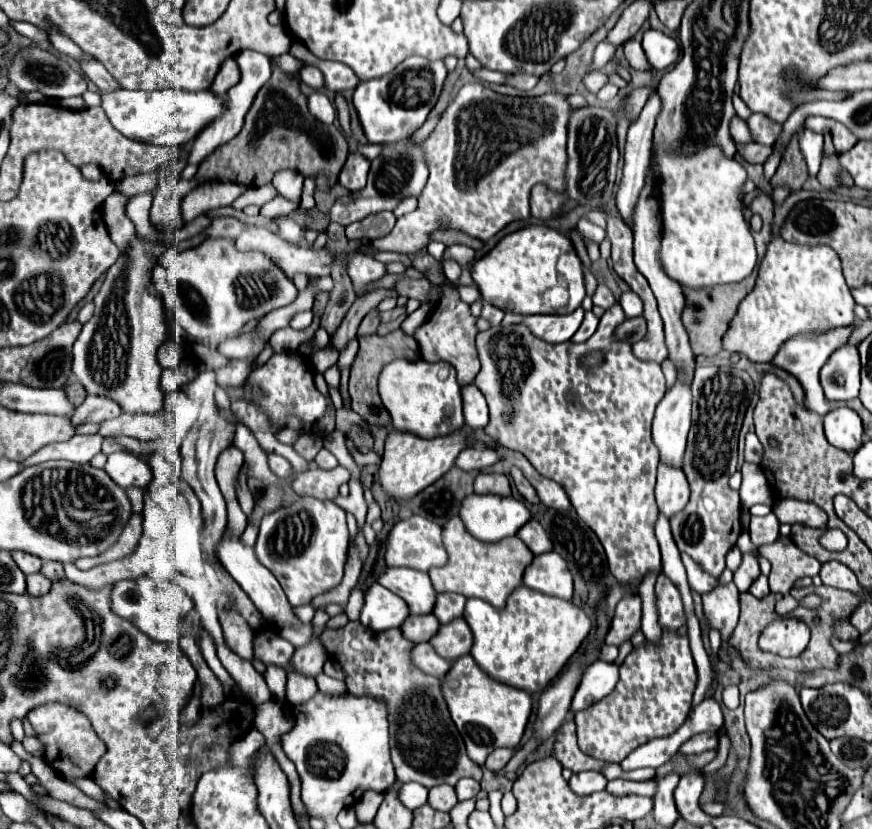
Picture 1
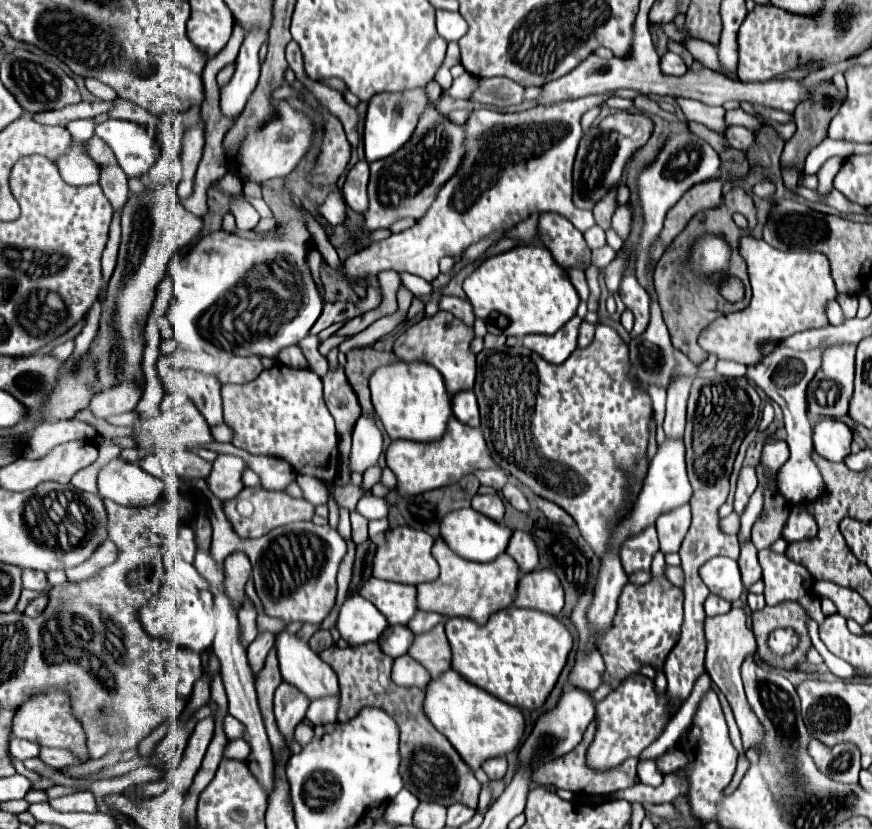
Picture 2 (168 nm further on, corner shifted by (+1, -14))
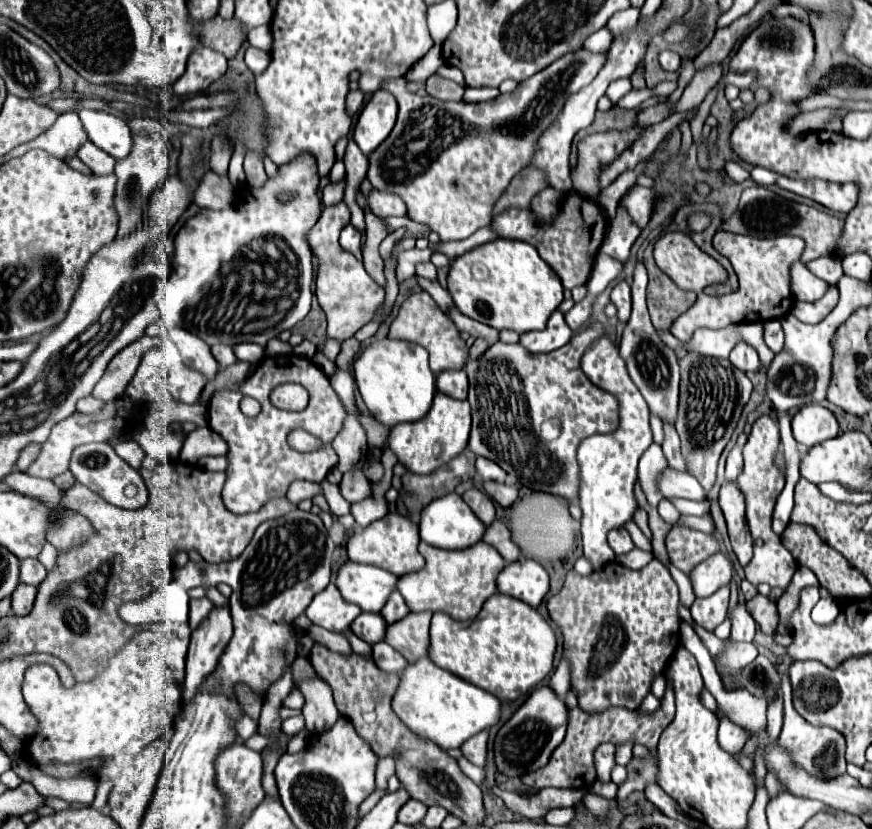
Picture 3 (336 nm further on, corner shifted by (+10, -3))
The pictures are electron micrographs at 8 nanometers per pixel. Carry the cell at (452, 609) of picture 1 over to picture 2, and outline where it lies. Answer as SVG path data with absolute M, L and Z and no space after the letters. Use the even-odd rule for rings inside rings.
M419 610L415 614L415 618L407 624L415 634L421 634L421 632L429 632L431 628L435 628L435 624L443 624L447 618L441 616L441 614L435 614L435 612L423 612Z

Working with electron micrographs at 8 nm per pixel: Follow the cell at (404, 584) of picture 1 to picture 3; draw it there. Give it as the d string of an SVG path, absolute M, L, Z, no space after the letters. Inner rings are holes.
M346 561L336 575L336 587L344 601L358 605L362 611L378 613L396 589L398 577L372 565Z

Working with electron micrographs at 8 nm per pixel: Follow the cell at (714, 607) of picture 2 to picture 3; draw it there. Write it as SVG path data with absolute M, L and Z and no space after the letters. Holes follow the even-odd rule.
M726 583L722 589L718 589L718 593L710 597L696 599L694 605L690 607L692 619L704 629L714 631L726 619L728 601L730 601L730 583Z

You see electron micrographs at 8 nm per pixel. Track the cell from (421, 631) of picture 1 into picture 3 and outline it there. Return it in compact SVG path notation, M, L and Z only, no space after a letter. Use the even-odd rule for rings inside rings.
M362 613L358 619L352 621L350 631L368 645L374 645L386 635L386 621L380 613Z

